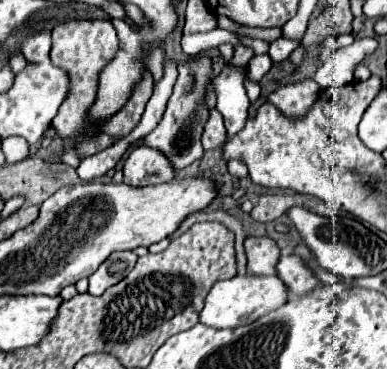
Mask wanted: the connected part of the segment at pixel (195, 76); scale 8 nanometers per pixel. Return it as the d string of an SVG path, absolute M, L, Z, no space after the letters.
M201 58L201 60L191 60L187 64L179 66L179 76L177 82L173 86L173 94L167 102L167 110L163 114L163 120L159 122L159 126L145 136L145 144L155 148L155 150L163 150L163 154L167 154L167 160L171 162L171 166L175 166L175 170L183 170L189 164L193 164L195 160L199 160L203 156L203 146L201 146L201 134L203 134L203 126L209 118L209 110L205 108L205 90L207 90L207 78L211 72L211 60L209 58Z

